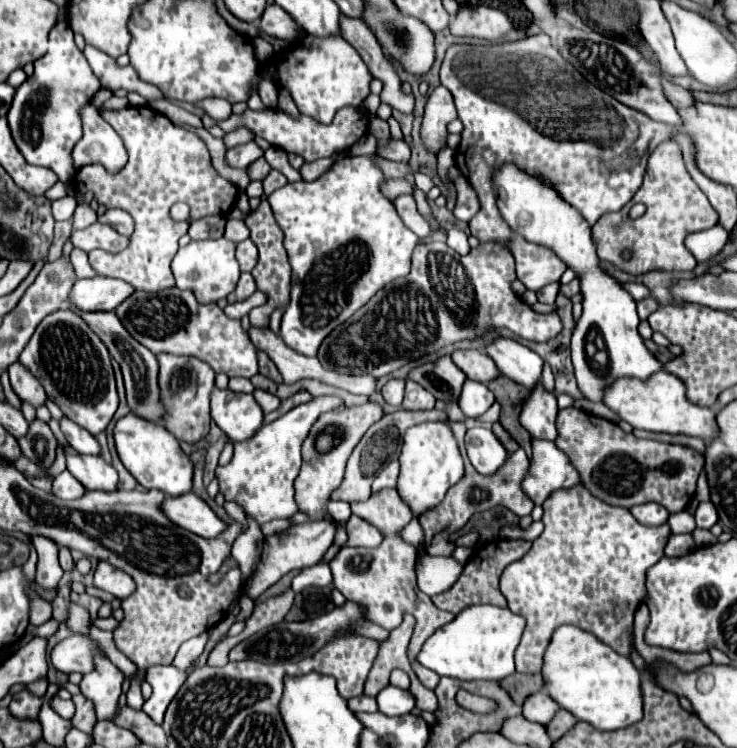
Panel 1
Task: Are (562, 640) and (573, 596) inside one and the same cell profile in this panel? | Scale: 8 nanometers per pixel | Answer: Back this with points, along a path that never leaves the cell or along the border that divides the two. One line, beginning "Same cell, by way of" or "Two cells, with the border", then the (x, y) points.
Two cells, with the border (545, 662), (545, 653), (549, 648), (550, 640), (554, 632), (563, 625), (572, 625), (592, 635)

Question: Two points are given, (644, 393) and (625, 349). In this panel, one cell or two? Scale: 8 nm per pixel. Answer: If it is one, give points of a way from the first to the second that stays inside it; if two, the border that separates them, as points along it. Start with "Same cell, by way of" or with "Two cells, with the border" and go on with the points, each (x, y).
Two cells, with the border (603, 403), (605, 393), (617, 381), (621, 379), (638, 379), (643, 383), (647, 383), (650, 376), (653, 376), (660, 370), (664, 370)

